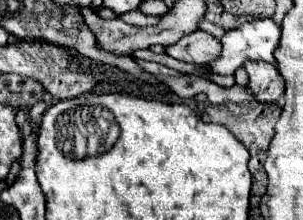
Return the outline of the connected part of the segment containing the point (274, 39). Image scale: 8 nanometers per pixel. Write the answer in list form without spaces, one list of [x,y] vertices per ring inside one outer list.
[[[256,19],[238,29],[226,31],[222,41],[222,57],[212,65],[216,73],[234,73],[244,59],[262,59],[276,63],[274,51],[280,45],[282,25],[274,19]]]

